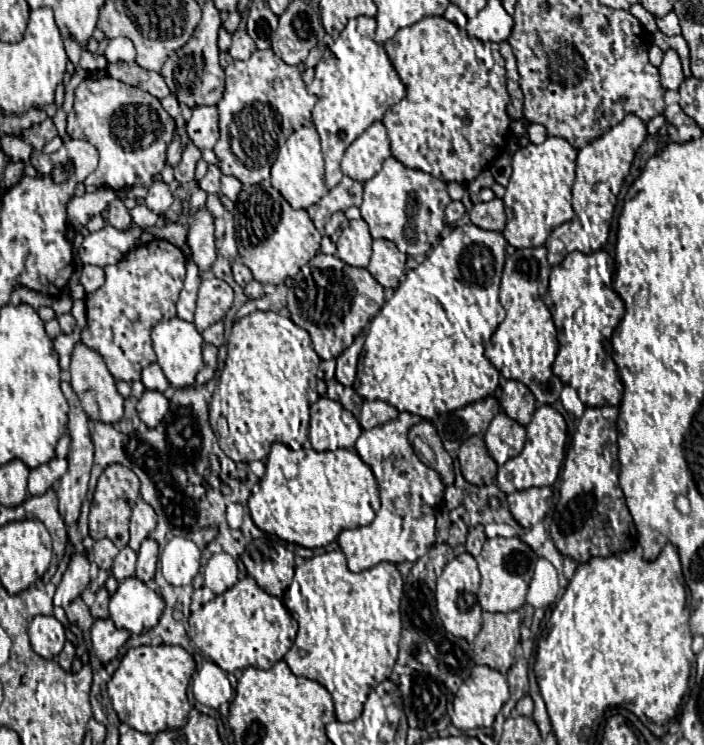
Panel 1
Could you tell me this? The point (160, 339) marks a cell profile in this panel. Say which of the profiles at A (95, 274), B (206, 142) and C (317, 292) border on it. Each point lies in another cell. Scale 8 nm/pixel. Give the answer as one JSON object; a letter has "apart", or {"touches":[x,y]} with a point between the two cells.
{"A":"apart","B":"apart","C":"apart"}

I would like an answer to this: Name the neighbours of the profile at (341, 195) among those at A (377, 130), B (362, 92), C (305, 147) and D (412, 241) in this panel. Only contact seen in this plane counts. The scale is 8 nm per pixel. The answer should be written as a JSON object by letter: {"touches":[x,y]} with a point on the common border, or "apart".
{"A":{"touches":[353,179]},"B":{"touches":[337,184]},"C":{"touches":[317,200]},"D":{"touches":[362,194]}}

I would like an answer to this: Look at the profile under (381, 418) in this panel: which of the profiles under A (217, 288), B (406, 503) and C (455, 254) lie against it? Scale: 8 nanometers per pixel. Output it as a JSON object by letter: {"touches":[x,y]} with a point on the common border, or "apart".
{"A":"apart","B":{"touches":[382,423]},"C":{"touches":[383,401]}}

